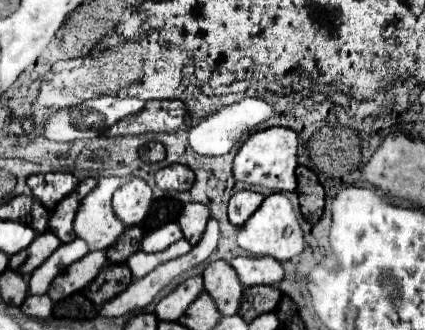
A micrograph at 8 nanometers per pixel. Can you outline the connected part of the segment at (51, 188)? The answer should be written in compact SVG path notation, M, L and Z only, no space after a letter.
M49 172L49 174L33 174L27 178L27 186L31 188L33 196L51 210L61 198L75 190L77 178L67 172Z

